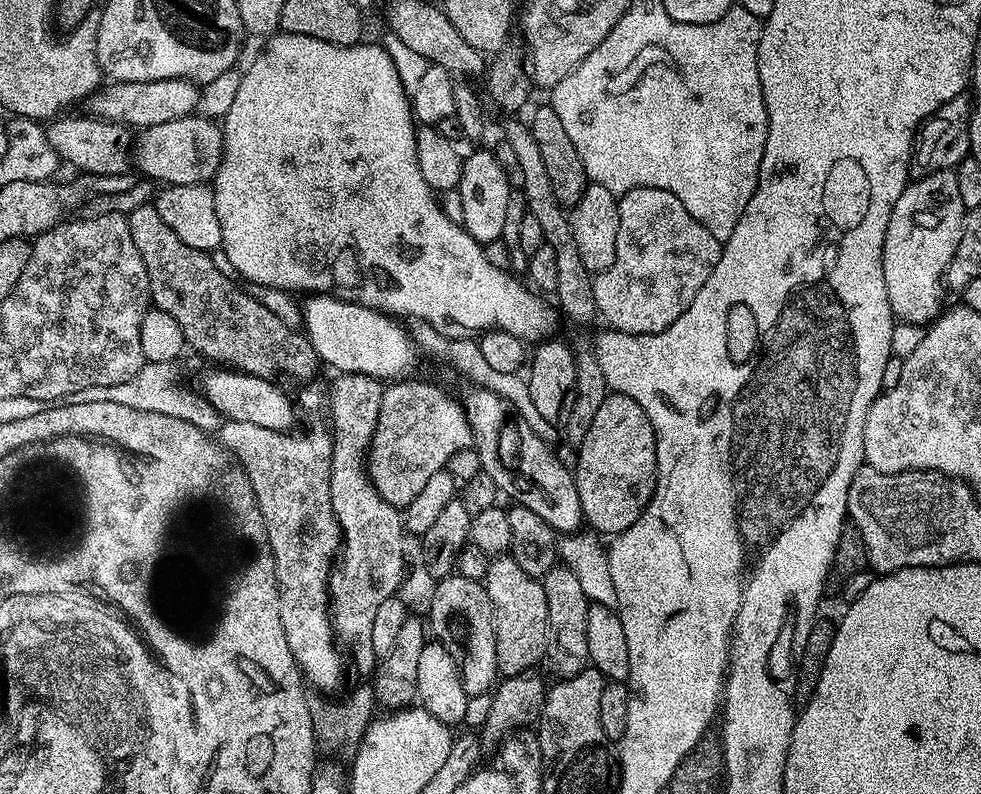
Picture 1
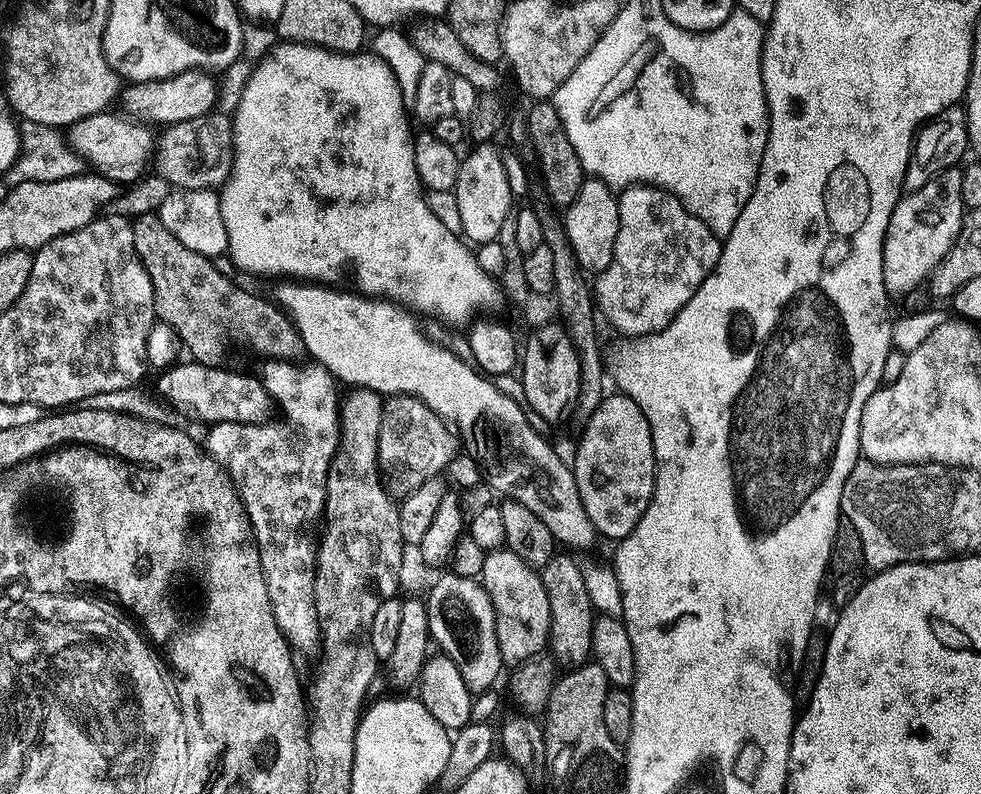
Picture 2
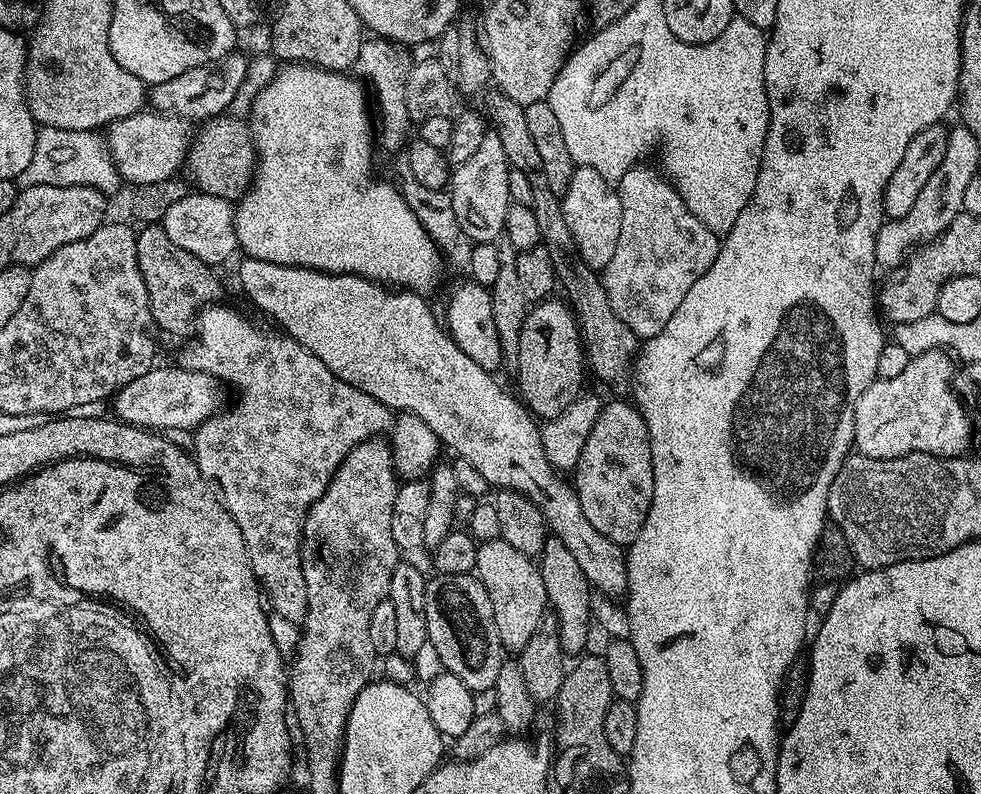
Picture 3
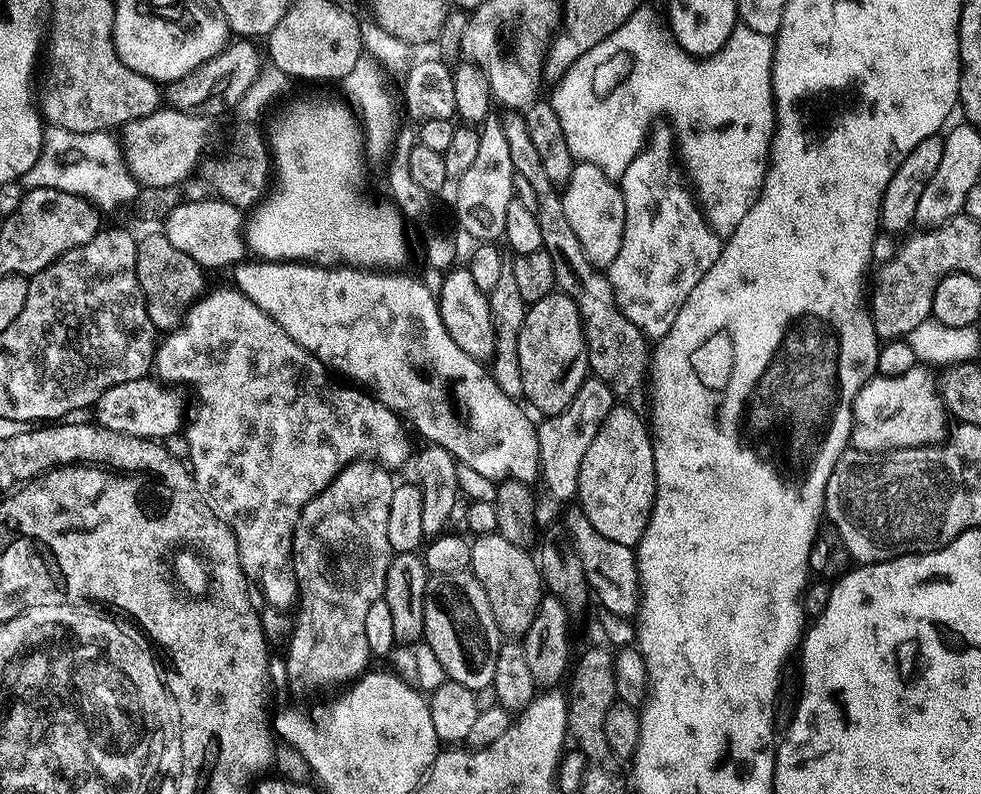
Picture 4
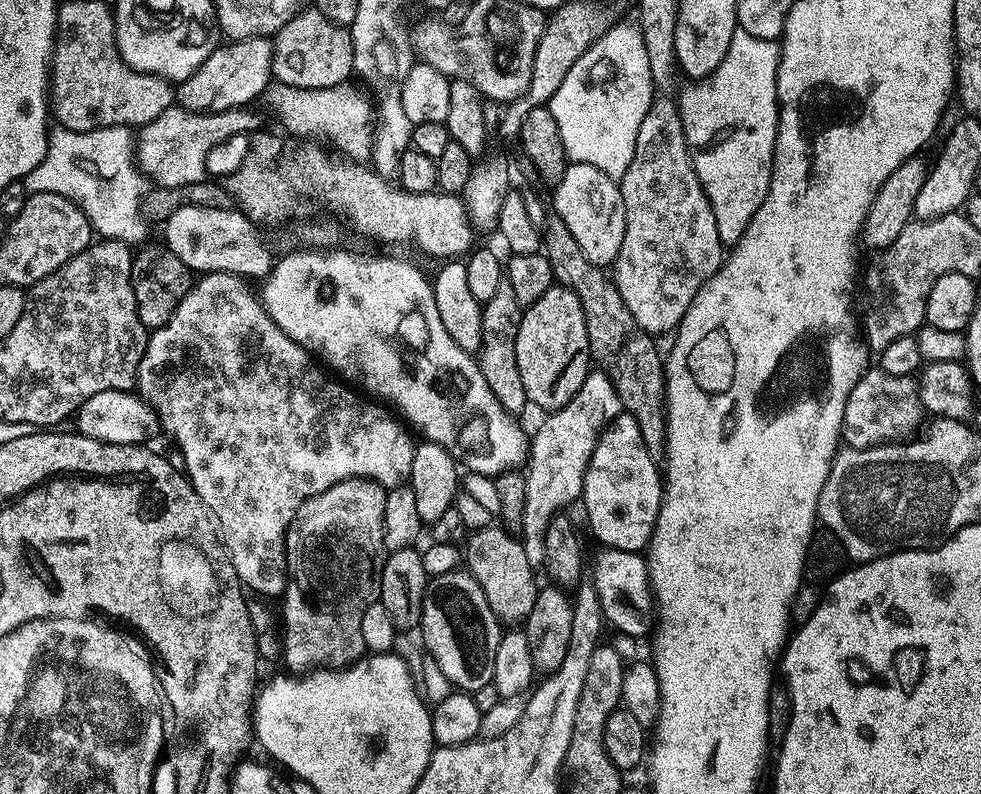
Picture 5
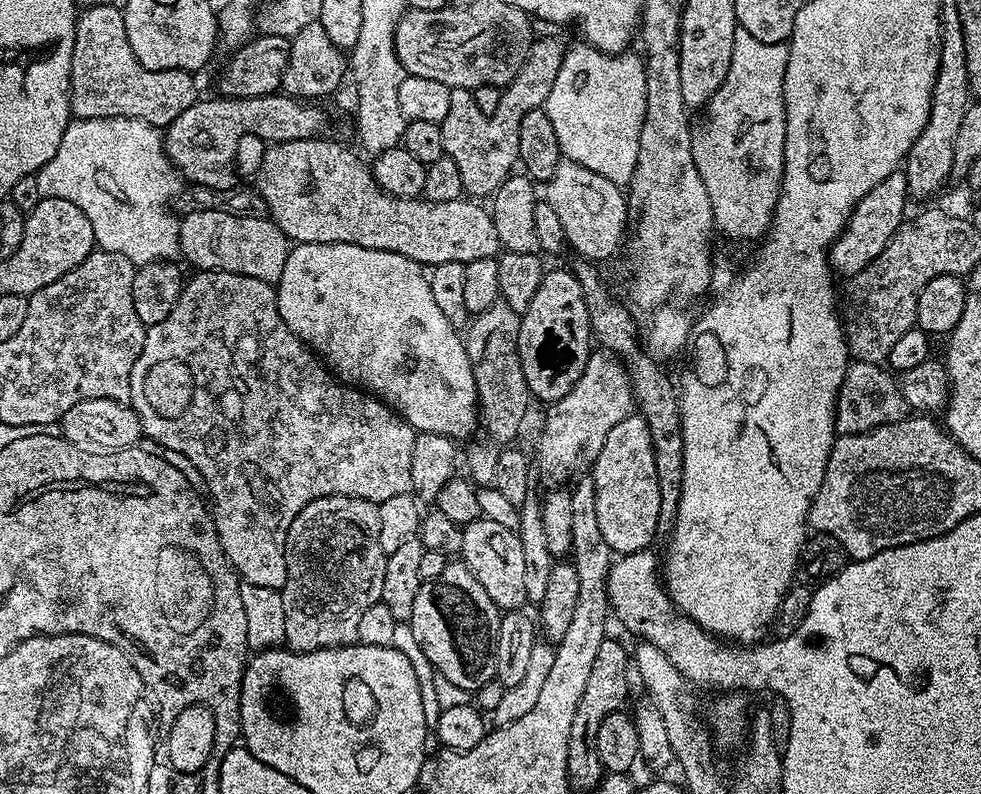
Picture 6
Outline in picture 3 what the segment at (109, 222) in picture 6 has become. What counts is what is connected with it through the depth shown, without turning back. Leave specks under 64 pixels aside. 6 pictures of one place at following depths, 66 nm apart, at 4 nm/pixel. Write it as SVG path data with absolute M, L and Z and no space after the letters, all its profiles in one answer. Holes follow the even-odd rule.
M41 127L36 134L34 158L30 158L30 166L22 170L18 177L20 188L29 188L35 184L50 186L88 186L98 191L111 194L122 184L108 153L108 145L99 140L96 132L79 132L78 130L58 130L57 128Z

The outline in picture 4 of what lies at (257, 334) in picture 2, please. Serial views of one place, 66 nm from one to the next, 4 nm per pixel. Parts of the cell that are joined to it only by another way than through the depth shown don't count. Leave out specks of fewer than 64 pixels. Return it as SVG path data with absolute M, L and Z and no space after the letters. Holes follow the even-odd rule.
M156 232L150 233L149 236L141 235L136 241L136 282L140 285L140 293L144 296L152 325L158 330L171 330L179 325L189 305L205 291L206 272L188 254L182 254L182 250L178 250L178 246L174 246L174 242L170 242L167 236Z

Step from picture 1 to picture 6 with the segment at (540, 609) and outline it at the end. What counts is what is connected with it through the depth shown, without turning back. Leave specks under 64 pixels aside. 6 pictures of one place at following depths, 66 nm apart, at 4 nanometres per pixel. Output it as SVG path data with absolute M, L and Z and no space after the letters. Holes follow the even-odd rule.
M483 518L463 525L462 548L459 559L478 578L482 590L494 602L494 606L501 613L515 612L523 609L528 604L526 598L526 585L524 582L524 571L526 562L522 555L522 542L516 532L506 530L499 522L490 522Z

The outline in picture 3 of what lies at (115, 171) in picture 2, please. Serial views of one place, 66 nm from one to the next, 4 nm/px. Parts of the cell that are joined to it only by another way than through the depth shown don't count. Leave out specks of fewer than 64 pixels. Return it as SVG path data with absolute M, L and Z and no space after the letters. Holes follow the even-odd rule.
M141 110L107 125L106 133L108 132L108 136L106 135L106 143L108 145L108 153L112 155L112 161L121 181L128 183L129 180L129 185L139 186L150 182L162 182L163 180L173 179L179 173L176 171L179 168L181 171L188 159L188 145L191 144L194 135L193 129L190 130L188 128L191 128L189 121L155 110Z

